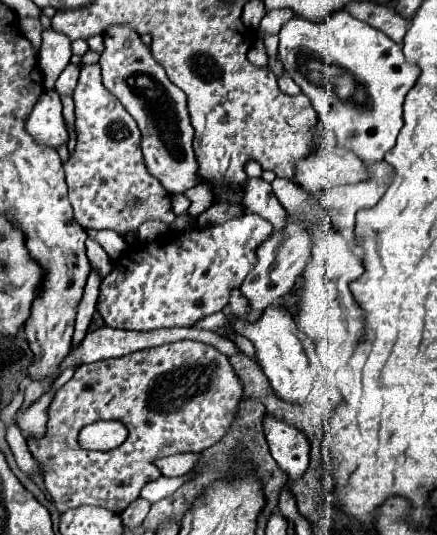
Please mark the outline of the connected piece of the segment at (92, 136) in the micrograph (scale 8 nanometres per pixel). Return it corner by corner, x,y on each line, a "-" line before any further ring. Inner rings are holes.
99,64
81,66
81,76
73,100
75,100
75,116
77,116
77,146
69,162
65,164
65,178
69,186
69,202
75,210
75,220
83,228
93,228
93,230
107,228
107,230
115,230
121,236
129,232
137,232
137,228
147,220
159,220
171,228
175,224
175,214
171,210
169,194
165,192
165,188
161,188
157,178
153,178
147,172
139,146
141,132
137,128
137,122
133,122
133,118
121,106
121,102
117,102
117,98
113,98
113,94
105,90
101,82

